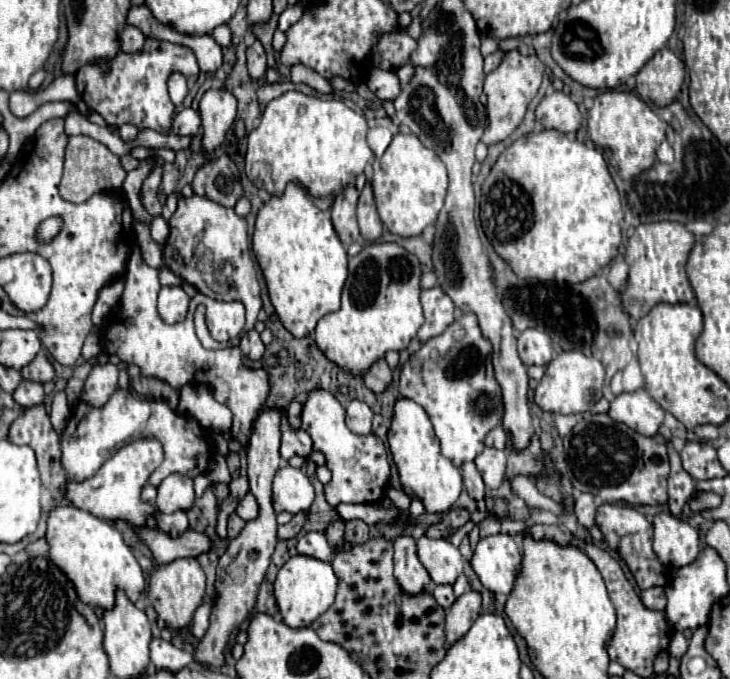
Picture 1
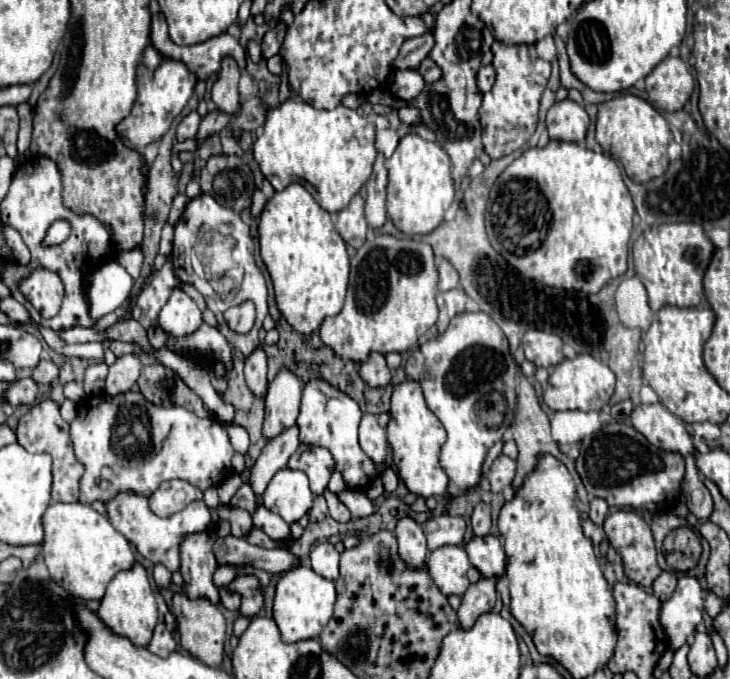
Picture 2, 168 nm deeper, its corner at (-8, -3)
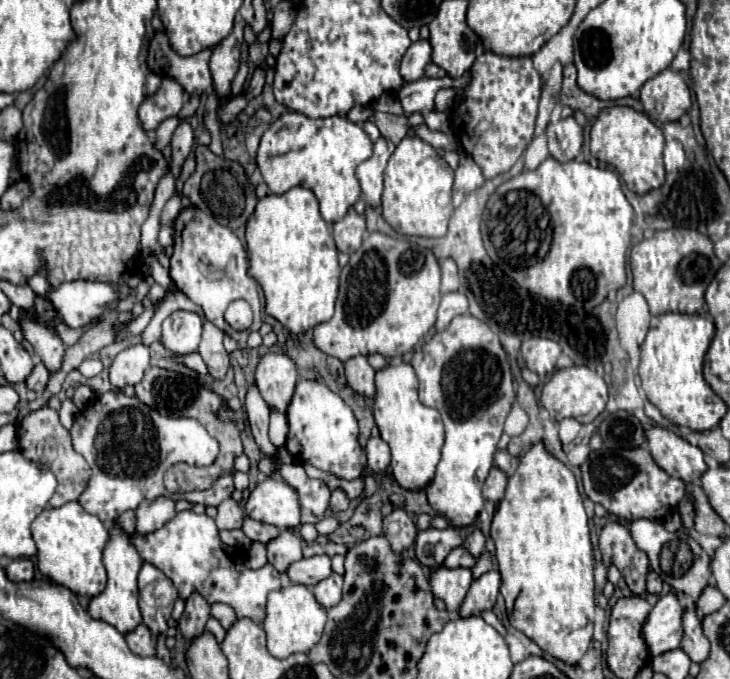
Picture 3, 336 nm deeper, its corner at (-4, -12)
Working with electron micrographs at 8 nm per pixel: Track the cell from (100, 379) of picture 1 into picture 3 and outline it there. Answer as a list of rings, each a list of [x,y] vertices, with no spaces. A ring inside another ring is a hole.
[[[136,344],[126,350],[122,350],[112,366],[110,366],[110,384],[118,390],[124,390],[128,384],[138,384],[144,376],[144,370],[150,366],[150,356],[148,356],[148,346]]]

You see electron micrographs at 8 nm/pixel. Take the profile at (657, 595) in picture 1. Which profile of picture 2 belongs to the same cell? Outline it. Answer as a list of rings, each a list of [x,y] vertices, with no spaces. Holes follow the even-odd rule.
[[[662,571],[662,573],[656,577],[652,589],[654,589],[654,595],[656,595],[660,601],[670,599],[672,591],[676,589],[676,575],[674,575],[674,573],[666,573],[666,571]]]

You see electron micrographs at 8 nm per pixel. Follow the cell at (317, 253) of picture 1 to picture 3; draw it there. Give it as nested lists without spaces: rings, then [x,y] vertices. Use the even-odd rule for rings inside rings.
[[[300,186],[280,196],[264,196],[258,200],[252,218],[248,220],[248,274],[256,278],[264,290],[266,312],[292,334],[304,334],[334,316],[340,264],[332,238],[333,227],[334,222],[326,222],[320,216],[316,196]]]

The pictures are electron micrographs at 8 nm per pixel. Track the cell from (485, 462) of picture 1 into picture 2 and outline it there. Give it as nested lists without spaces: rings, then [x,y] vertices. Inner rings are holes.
[[[506,455],[496,457],[496,461],[492,463],[492,467],[486,475],[486,479],[490,481],[492,493],[500,493],[506,487],[510,487],[512,479],[514,479],[514,473],[516,473],[516,461],[514,459],[508,459]]]

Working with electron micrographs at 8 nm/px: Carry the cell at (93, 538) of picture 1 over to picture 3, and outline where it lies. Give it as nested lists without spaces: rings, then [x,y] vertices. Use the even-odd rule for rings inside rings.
[[[78,502],[60,508],[46,508],[32,522],[32,538],[38,546],[38,570],[52,582],[66,586],[78,596],[94,598],[106,588],[106,570],[102,552],[110,540],[106,526],[96,516],[84,512]]]

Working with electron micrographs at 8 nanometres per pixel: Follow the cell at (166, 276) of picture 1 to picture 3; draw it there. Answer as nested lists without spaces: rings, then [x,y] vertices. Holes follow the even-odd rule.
[[[204,320],[204,332],[202,332],[202,342],[200,342],[200,354],[208,366],[208,372],[212,378],[222,380],[230,368],[228,354],[222,346],[224,332],[220,332],[212,322]]]

